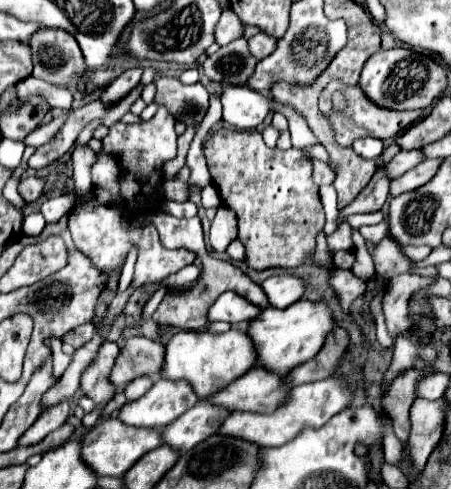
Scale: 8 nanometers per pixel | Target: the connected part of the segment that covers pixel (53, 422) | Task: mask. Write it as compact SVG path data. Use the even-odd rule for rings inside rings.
M61 402L61 404L57 404L55 408L47 408L47 410L35 420L35 424L25 432L25 436L19 438L19 446L39 444L49 432L53 432L55 428L59 428L59 426L65 424L69 412L71 412L69 402Z

